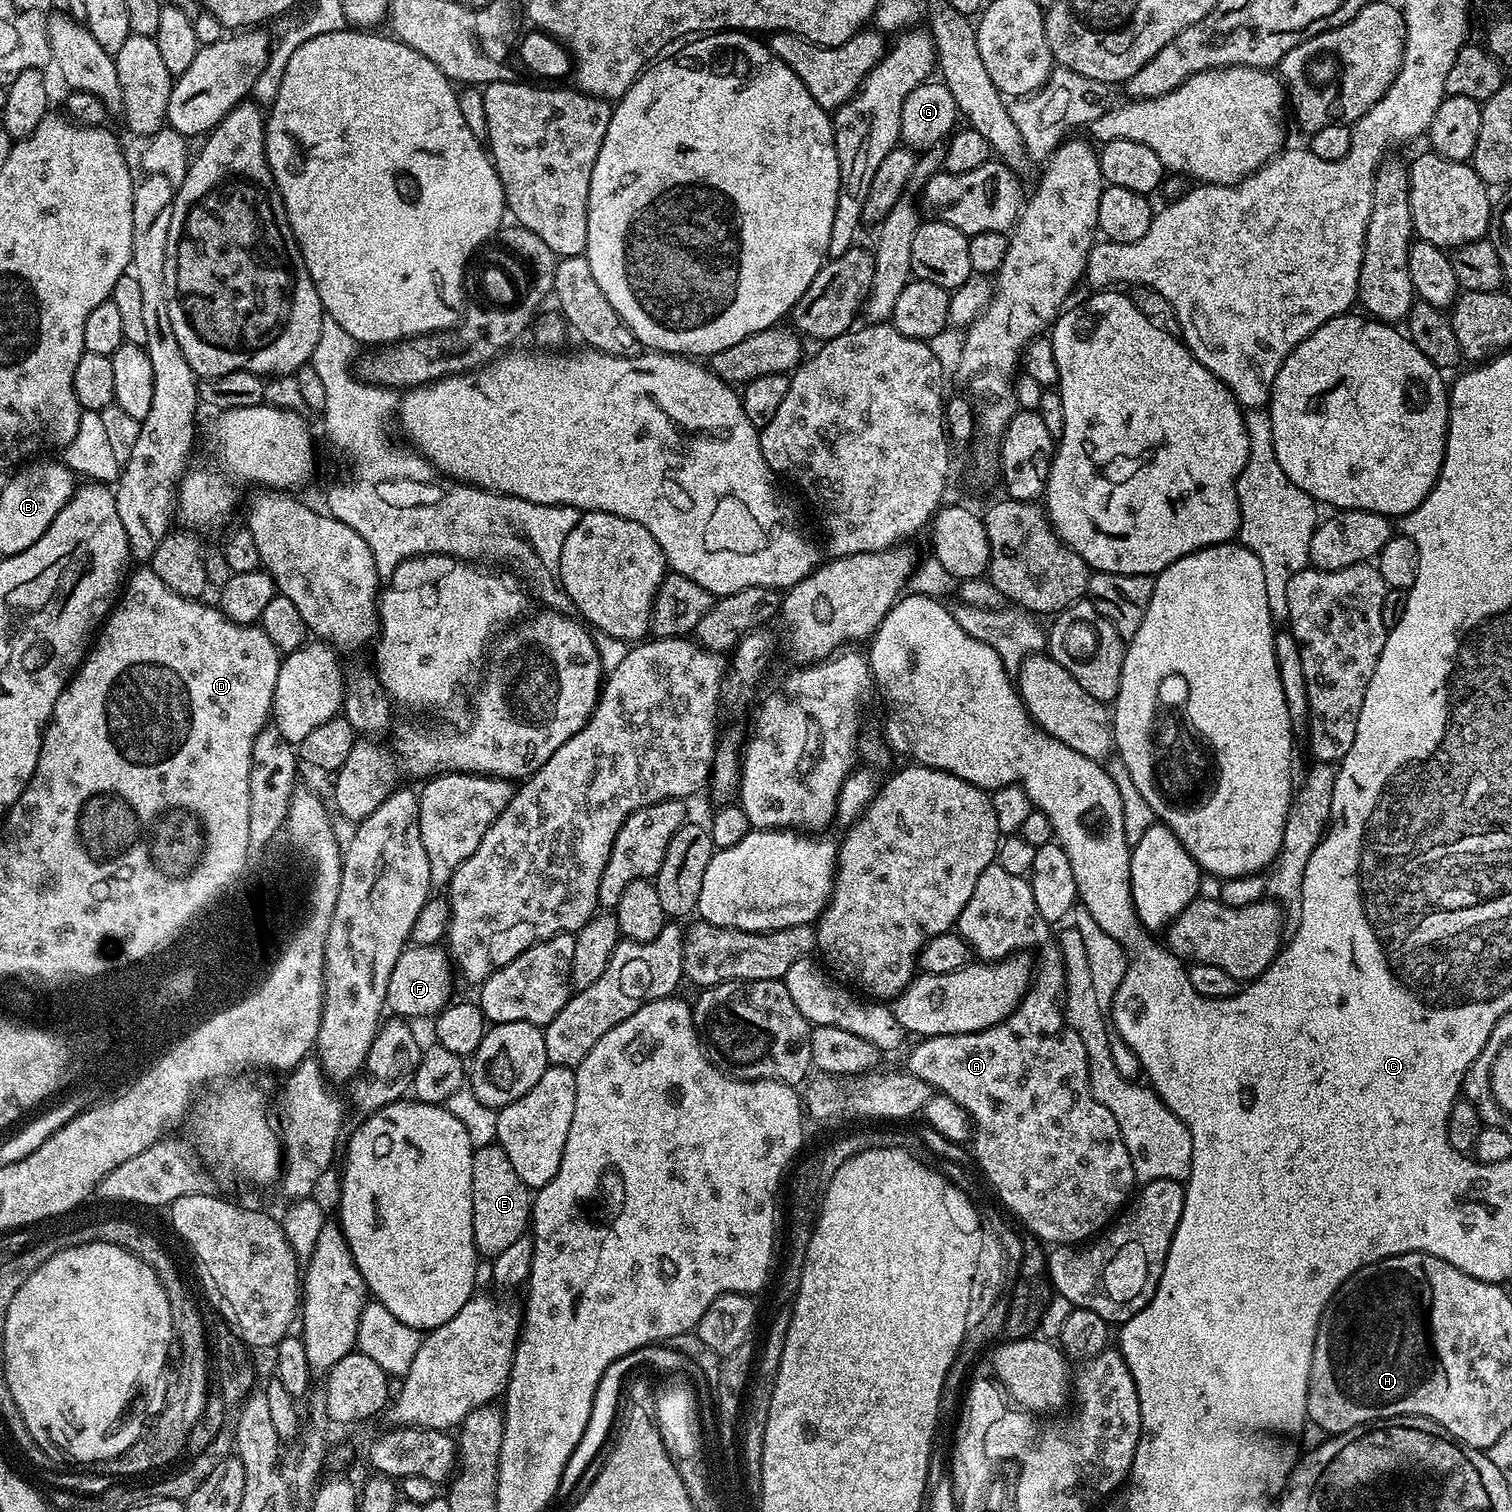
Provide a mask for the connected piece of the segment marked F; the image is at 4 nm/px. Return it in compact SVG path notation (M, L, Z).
M417 944L405 948L398 962L394 962L394 974L390 978L388 987L387 1011L392 1012L391 1015L396 1018L435 1017L436 1013L447 1008L453 999L452 972L454 976L453 961L443 947L434 944Z

